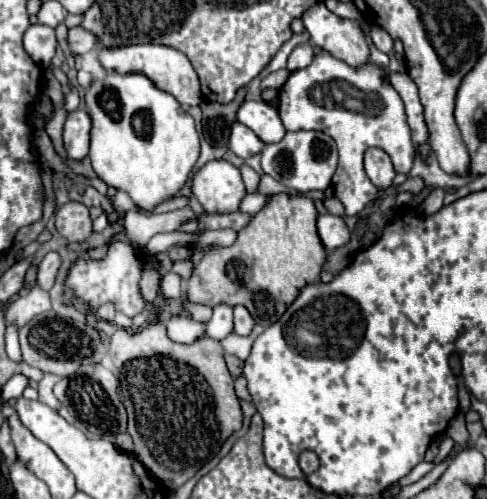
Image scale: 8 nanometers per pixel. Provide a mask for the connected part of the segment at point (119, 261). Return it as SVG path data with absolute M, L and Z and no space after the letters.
M112 241L108 245L108 255L100 261L94 261L90 257L80 257L68 271L66 279L66 301L72 303L72 297L82 299L92 311L96 311L102 303L112 301L116 303L116 309L126 313L128 317L136 317L144 307L146 301L140 297L138 291L138 279L140 279L140 261L134 255L132 247L122 241Z

